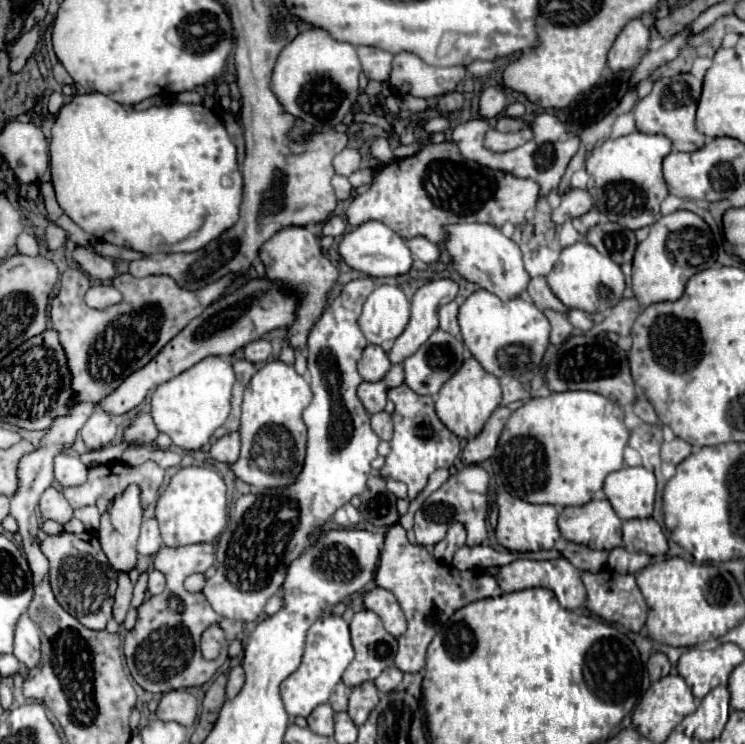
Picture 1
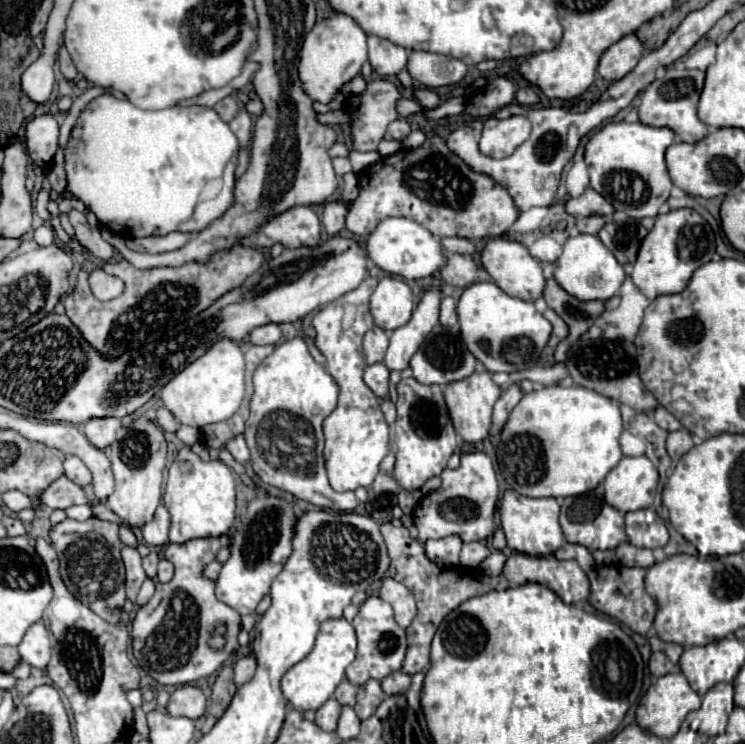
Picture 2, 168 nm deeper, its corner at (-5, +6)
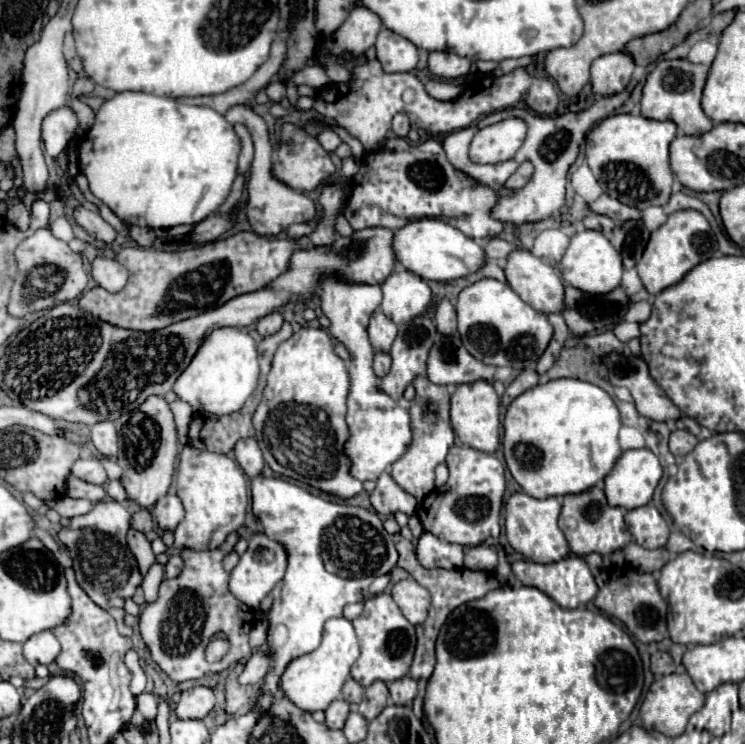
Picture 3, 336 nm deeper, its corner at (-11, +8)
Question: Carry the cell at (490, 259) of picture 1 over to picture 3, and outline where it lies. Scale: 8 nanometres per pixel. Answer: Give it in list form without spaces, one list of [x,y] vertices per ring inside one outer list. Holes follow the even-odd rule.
[[[514,250],[504,268],[512,290],[538,312],[560,312],[564,308],[564,284],[550,264],[528,250]]]

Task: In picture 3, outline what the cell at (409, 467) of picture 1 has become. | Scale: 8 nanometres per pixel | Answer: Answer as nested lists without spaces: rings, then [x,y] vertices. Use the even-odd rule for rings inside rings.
[[[418,376],[414,380],[414,388],[416,388],[416,398],[410,402],[414,438],[408,452],[392,464],[390,476],[400,488],[404,488],[404,492],[416,496],[416,500],[420,502],[424,496],[428,496],[428,492],[434,490],[434,468],[440,462],[444,462],[448,448],[454,442],[454,432],[452,432],[450,416],[448,416],[448,410],[450,410],[448,388],[432,384],[426,376]]]

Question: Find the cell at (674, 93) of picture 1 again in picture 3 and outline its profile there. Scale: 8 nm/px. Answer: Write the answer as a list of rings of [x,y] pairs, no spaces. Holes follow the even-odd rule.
[[[684,58],[660,60],[656,68],[648,74],[646,84],[642,88],[642,100],[640,100],[642,116],[652,120],[672,120],[684,134],[690,134],[690,136],[700,136],[712,130],[714,124],[700,106],[702,88],[704,88],[708,70],[710,70],[708,66],[692,64],[690,60],[684,60]]]

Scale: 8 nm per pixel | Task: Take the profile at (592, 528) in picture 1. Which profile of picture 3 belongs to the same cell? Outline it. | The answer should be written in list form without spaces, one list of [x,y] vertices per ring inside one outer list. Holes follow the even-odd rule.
[[[592,486],[590,490],[580,492],[580,494],[564,496],[562,514],[560,514],[558,524],[570,544],[570,550],[576,556],[586,556],[592,552],[598,552],[604,556],[604,554],[612,554],[614,550],[620,550],[622,546],[632,542],[632,534],[628,532],[628,528],[624,524],[624,510],[612,508],[606,502],[604,490],[600,486]]]

